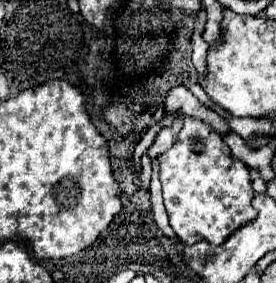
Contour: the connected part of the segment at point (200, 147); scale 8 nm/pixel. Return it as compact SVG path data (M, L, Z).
M189 116L179 132L179 140L159 156L165 208L171 228L183 244L207 240L217 246L225 242L237 226L257 216L257 210L251 206L255 190L247 166L223 150L223 138L209 124Z

